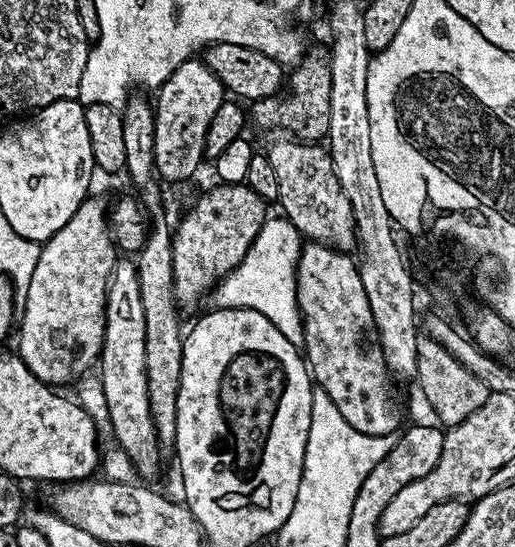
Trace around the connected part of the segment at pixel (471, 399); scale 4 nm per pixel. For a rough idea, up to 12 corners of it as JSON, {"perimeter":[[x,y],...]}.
{"perimeter":[[416,341],[417,383],[447,428],[491,394],[440,341]]}

